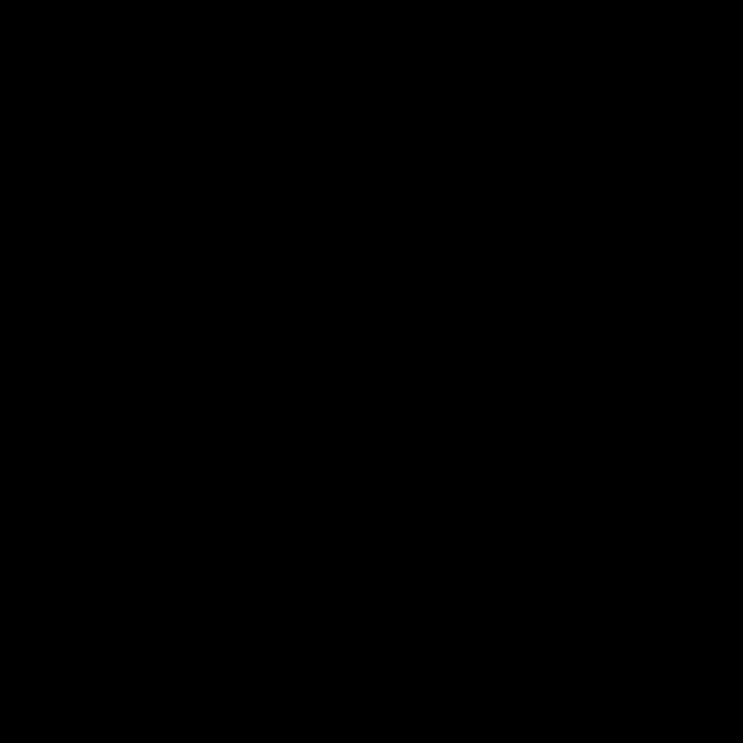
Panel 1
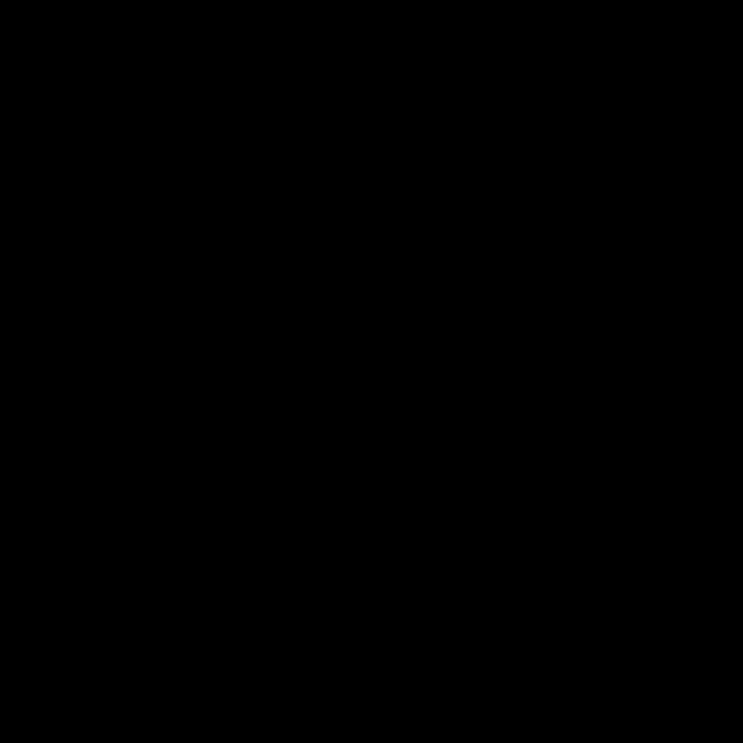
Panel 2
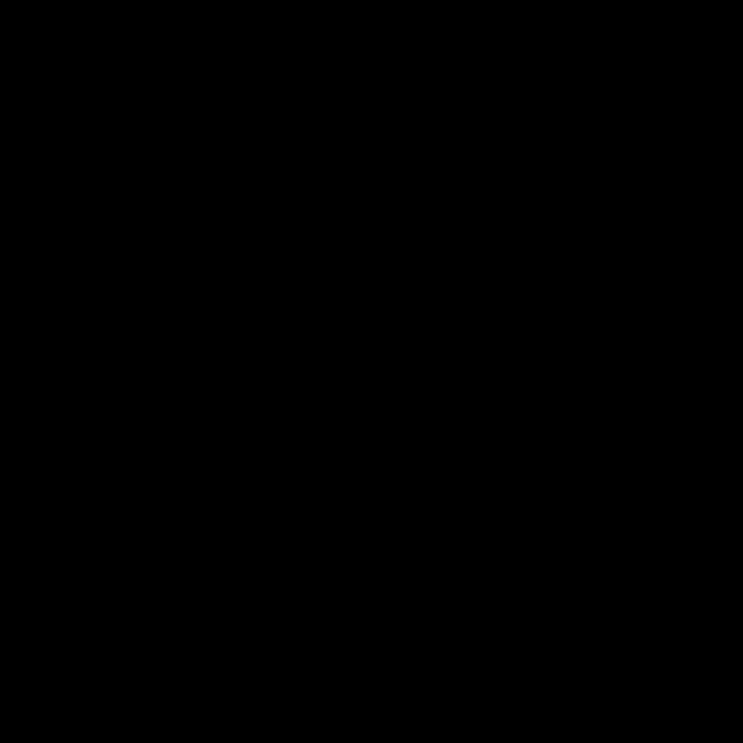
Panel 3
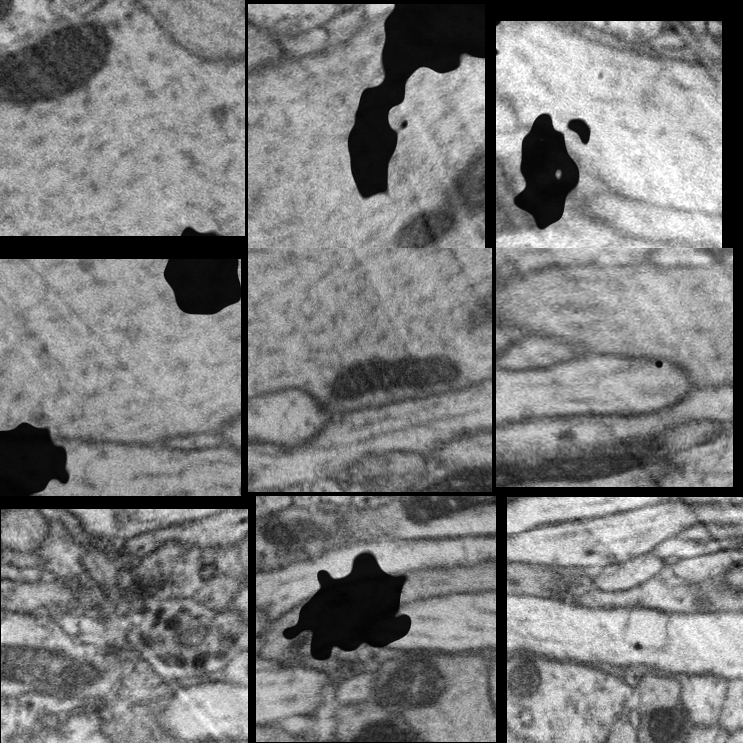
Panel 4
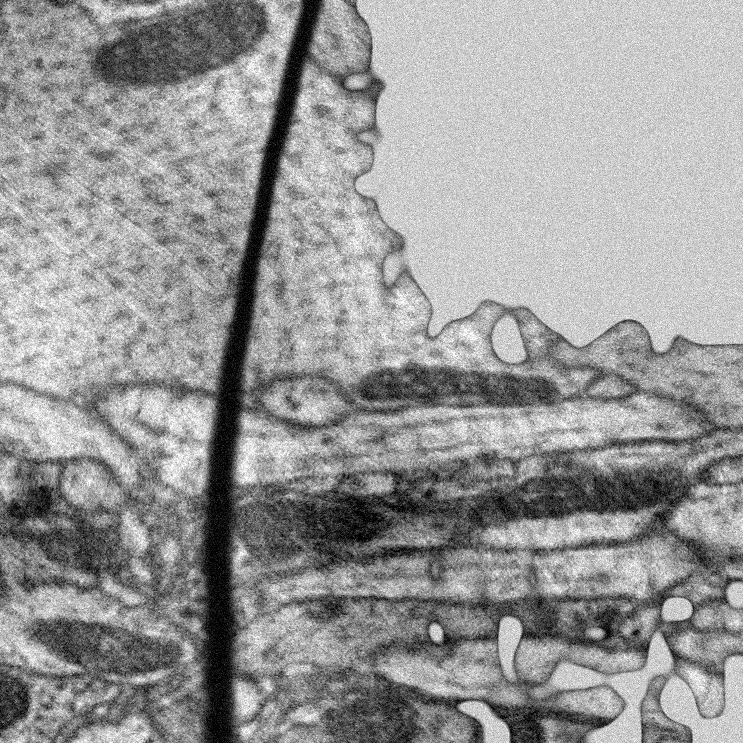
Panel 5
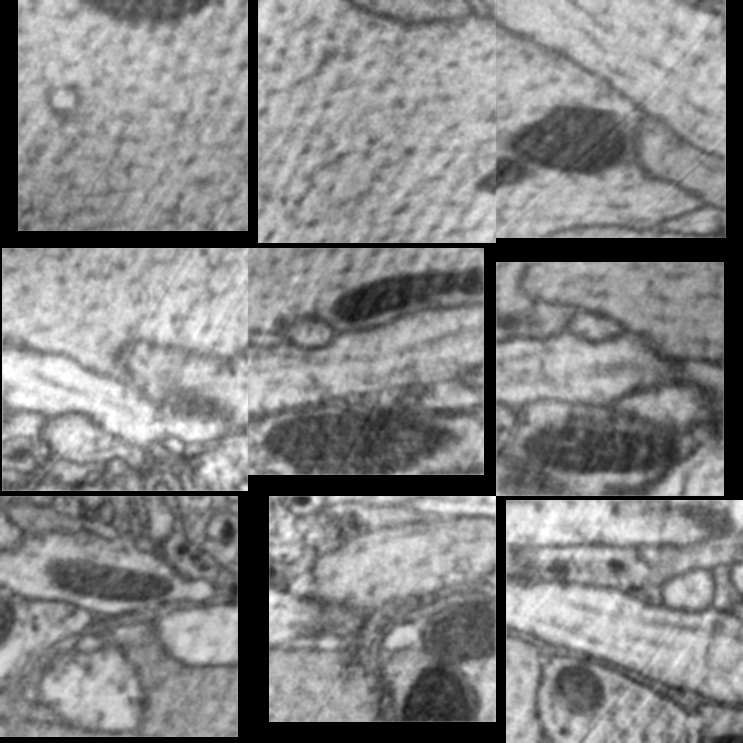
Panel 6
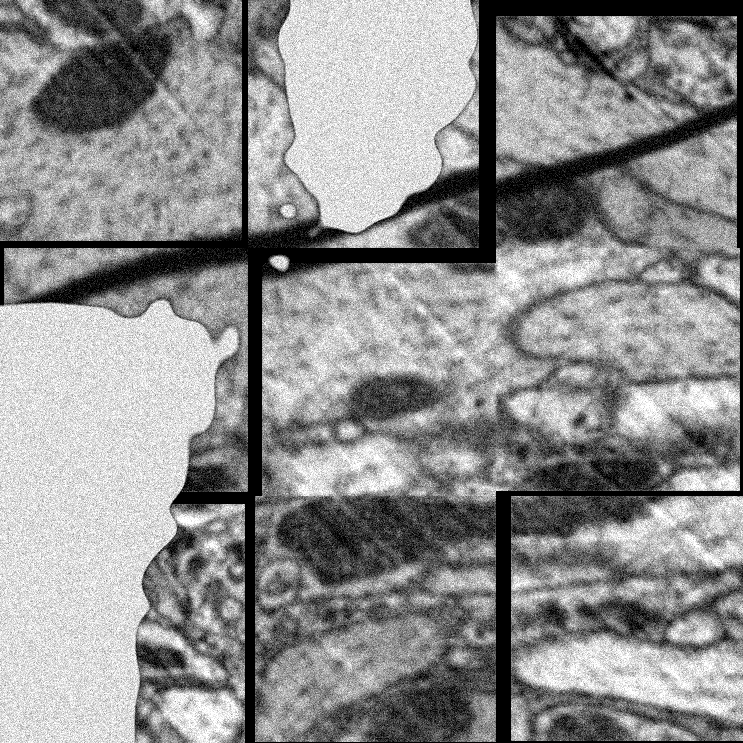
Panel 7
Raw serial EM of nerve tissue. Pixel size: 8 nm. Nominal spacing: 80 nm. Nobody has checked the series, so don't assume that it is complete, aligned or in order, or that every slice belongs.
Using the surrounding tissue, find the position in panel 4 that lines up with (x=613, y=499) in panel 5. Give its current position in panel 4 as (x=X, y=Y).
(x=540, y=477)

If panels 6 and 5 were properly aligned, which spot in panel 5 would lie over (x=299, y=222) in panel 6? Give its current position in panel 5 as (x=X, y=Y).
(x=290, y=266)

